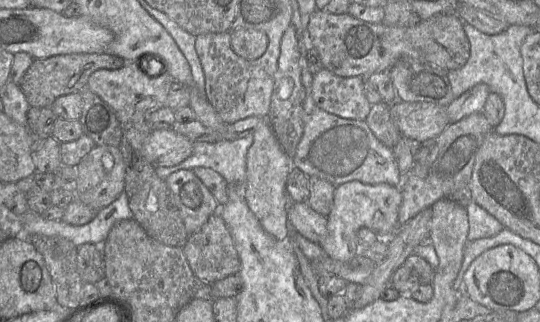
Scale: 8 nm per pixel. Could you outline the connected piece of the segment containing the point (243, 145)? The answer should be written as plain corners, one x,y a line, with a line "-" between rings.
253,135
234,141
193,143
190,157
172,167
155,168
156,173
161,179
166,180
179,170
206,167
218,172
229,185
243,185
246,179
247,152
252,143

